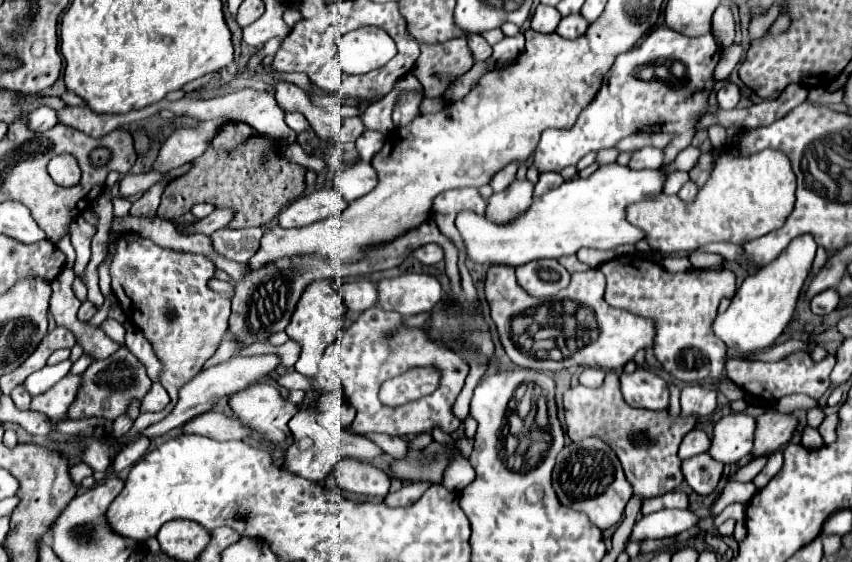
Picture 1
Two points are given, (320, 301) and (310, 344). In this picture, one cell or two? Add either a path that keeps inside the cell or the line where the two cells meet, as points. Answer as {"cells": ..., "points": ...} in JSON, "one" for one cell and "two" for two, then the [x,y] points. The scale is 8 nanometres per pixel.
{"cells":"one","points":[[314,309]]}

